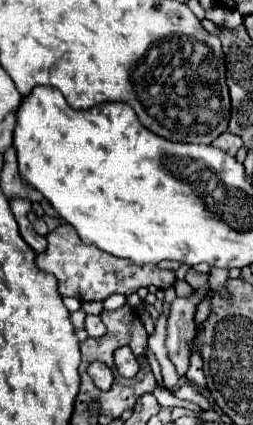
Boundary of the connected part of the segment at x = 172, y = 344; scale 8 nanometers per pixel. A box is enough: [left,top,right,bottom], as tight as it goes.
[167,283,209,375]

